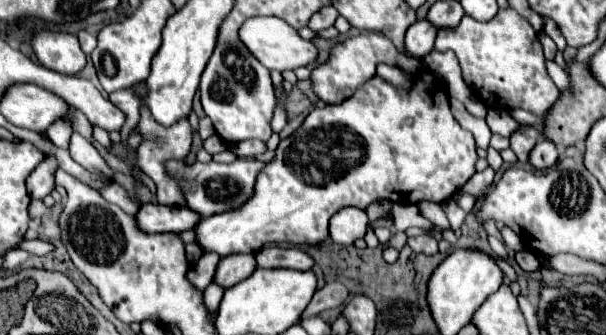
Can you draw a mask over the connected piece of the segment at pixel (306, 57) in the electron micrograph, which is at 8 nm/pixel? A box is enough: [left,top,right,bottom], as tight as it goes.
[239,16,317,70]

